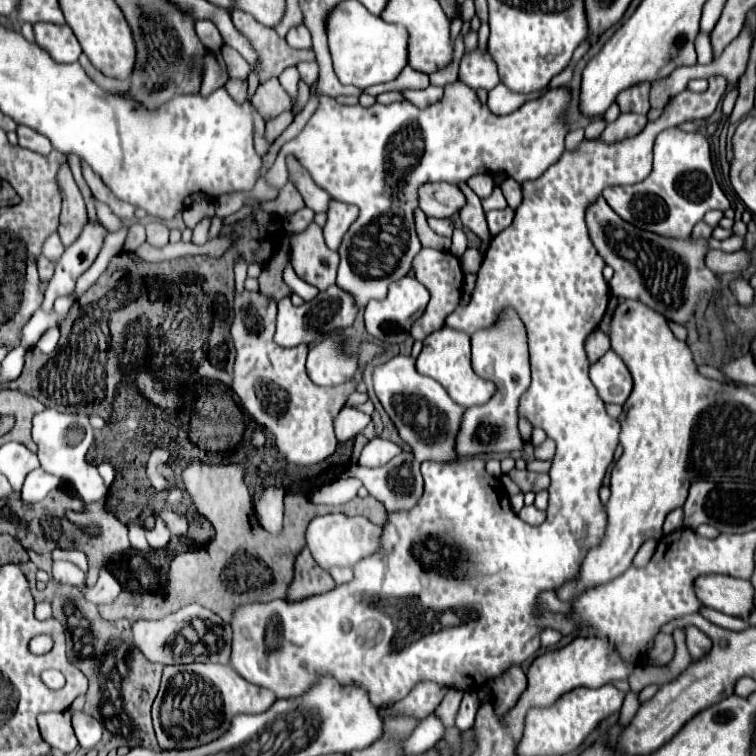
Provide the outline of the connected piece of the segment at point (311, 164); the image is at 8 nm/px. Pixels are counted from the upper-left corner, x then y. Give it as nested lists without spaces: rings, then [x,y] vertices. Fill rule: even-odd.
[[[461,81],[447,83],[443,89],[443,101],[429,105],[427,109],[419,109],[409,101],[391,105],[375,103],[371,107],[349,107],[339,105],[333,97],[319,95],[319,105],[315,113],[311,115],[303,131],[281,147],[279,157],[273,165],[275,173],[279,173],[279,169],[283,167],[281,157],[295,155],[299,163],[309,171],[313,181],[333,199],[359,207],[359,219],[349,227],[345,239],[341,241],[341,247],[337,249],[341,257],[337,285],[355,297],[359,309],[363,309],[371,299],[385,297],[389,283],[409,273],[411,261],[421,249],[413,221],[413,209],[417,207],[417,187],[421,183],[429,181],[459,185],[477,173],[503,173],[517,183],[523,183],[543,175],[543,171],[547,171],[547,167],[555,163],[565,151],[563,139],[569,131],[565,123],[565,109],[571,103],[569,87],[549,89],[541,97],[525,101],[517,111],[509,115],[491,113],[489,107],[477,99],[475,91]]]

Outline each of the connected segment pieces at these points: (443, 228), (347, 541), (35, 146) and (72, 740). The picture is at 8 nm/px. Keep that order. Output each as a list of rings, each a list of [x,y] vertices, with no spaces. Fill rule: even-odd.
[[[429,217],[429,227],[437,235],[443,235],[443,237],[451,237],[451,233],[453,233],[453,221],[451,221],[451,217],[445,217],[445,219],[433,219],[433,217]]]
[[[327,513],[313,517],[307,531],[305,531],[305,543],[311,551],[313,559],[323,567],[353,567],[359,559],[373,555],[379,551],[379,537],[381,527],[371,523],[365,517],[347,517],[343,513]]]
[[[17,125],[17,137],[19,137],[19,145],[21,147],[27,147],[35,153],[43,153],[43,155],[49,155],[49,151],[53,149],[51,147],[51,141],[43,135],[39,135],[37,131],[25,127],[25,125]]]
[[[43,713],[39,715],[39,729],[43,739],[51,745],[61,749],[63,753],[69,753],[77,747],[77,737],[71,727],[71,713]]]

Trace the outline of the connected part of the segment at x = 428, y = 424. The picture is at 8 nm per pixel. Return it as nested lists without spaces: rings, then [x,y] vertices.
[[[397,355],[395,359],[389,359],[387,363],[375,367],[373,387],[383,409],[395,423],[399,437],[411,447],[419,463],[427,459],[453,463],[459,459],[455,451],[455,439],[457,431],[461,429],[461,415],[465,413],[465,407],[453,403],[453,399],[435,379],[421,375],[415,367],[413,357]]]

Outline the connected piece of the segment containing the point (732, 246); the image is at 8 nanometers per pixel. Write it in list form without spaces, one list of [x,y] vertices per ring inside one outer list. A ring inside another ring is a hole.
[[[731,235],[731,237],[723,239],[723,241],[717,241],[717,243],[715,243],[715,247],[717,247],[717,249],[721,249],[721,251],[725,251],[725,253],[735,253],[735,251],[739,251],[739,249],[743,247],[743,239],[741,239],[741,237]]]

